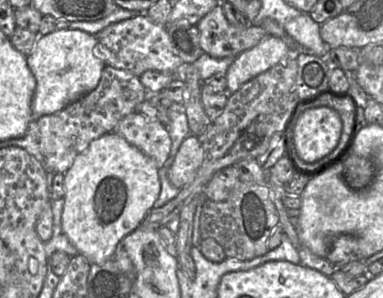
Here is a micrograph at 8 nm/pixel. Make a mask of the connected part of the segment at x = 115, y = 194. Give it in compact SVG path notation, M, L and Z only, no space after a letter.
M117 131L95 138L86 150L76 156L72 166L65 172L62 228L78 253L86 257L91 264L103 264L112 259L119 242L141 225L160 195L159 169L153 158Z

